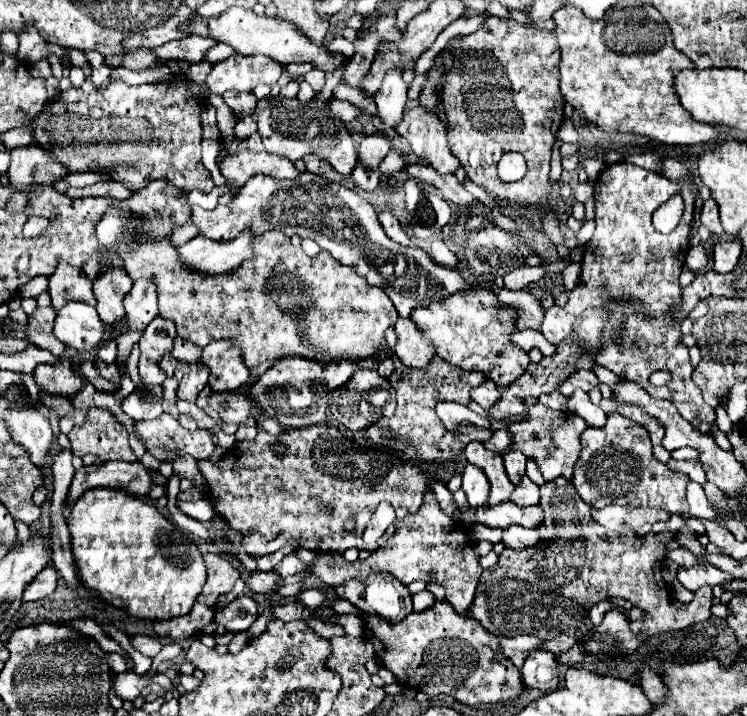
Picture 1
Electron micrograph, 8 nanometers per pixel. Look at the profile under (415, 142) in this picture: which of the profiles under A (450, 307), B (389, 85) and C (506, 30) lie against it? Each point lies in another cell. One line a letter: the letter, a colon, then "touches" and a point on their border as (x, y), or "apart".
A: apart
B: touches (400, 120)
C: touches (449, 147)

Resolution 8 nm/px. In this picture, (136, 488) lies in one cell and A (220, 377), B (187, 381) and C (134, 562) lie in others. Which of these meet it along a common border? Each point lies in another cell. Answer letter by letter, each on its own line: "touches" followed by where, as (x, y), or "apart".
A: apart
B: apart
C: touches (110, 489)

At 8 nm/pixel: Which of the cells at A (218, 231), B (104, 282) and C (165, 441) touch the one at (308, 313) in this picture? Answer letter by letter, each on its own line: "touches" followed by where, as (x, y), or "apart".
A: touches (363, 277)
B: touches (128, 274)
C: apart

